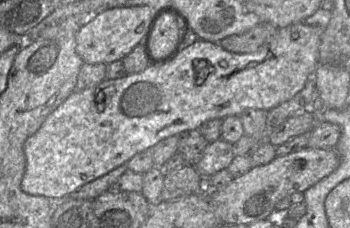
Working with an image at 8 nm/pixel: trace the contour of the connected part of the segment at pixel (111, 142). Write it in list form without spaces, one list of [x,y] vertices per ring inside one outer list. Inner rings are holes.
[[[294,23],[279,28],[271,40],[259,51],[233,53],[219,43],[198,39],[182,49],[171,61],[160,66],[149,66],[143,71],[118,79],[105,79],[100,84],[74,91],[52,111],[40,128],[29,136],[23,146],[26,168],[21,190],[29,195],[62,198],[83,185],[126,164],[134,155],[151,149],[170,136],[198,129],[204,122],[240,116],[247,109],[269,111],[298,96],[306,82],[313,77],[319,64],[318,48],[323,27]]]

